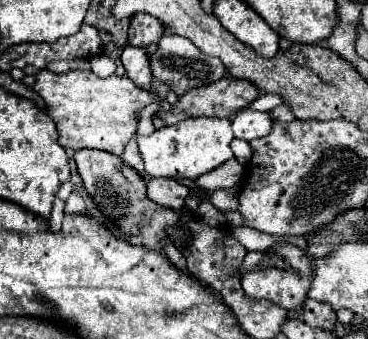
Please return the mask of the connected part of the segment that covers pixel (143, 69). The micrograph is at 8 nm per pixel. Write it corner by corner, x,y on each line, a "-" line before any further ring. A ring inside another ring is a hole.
125,46
121,52
121,64
127,70
127,76
135,82
137,88
151,90
151,68
149,60
145,56
145,48
135,48
135,46

